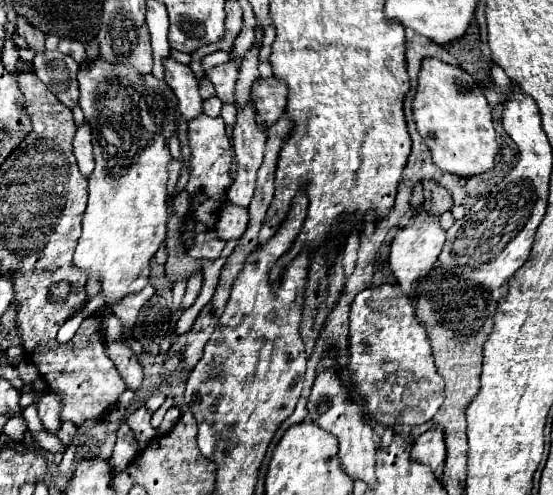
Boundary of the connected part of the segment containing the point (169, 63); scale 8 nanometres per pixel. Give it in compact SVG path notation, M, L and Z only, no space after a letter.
M172 57L162 59L164 81L174 89L180 101L180 113L186 119L192 119L202 113L202 97L198 93L198 79L192 73L190 65L184 65Z

